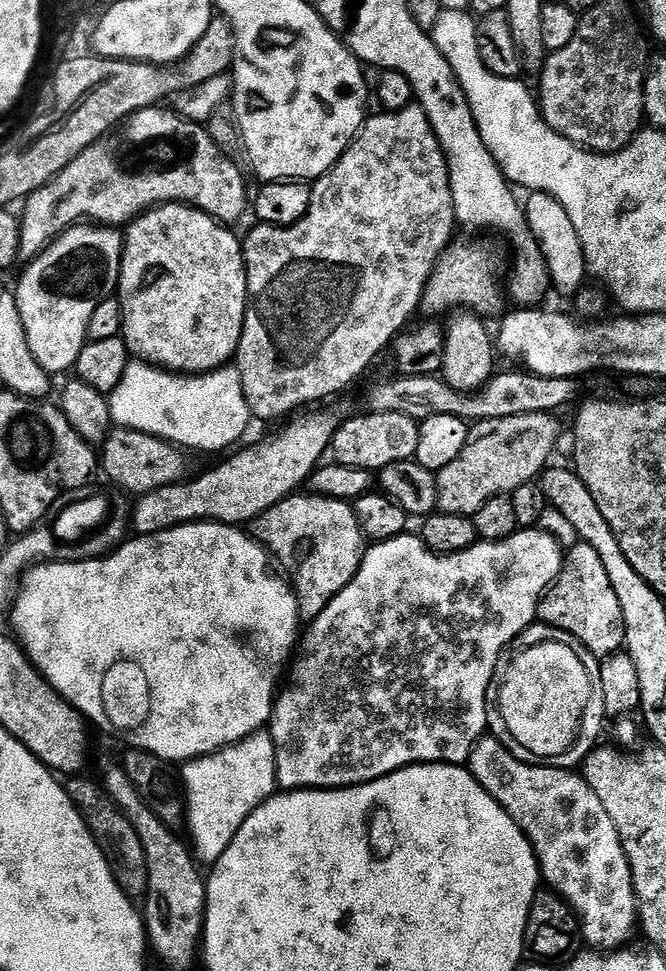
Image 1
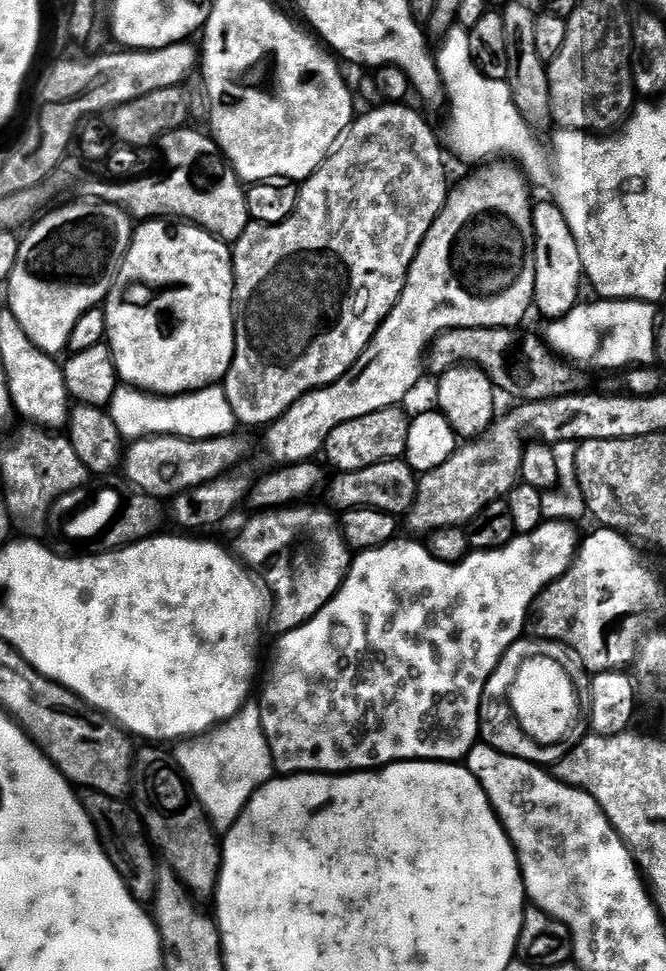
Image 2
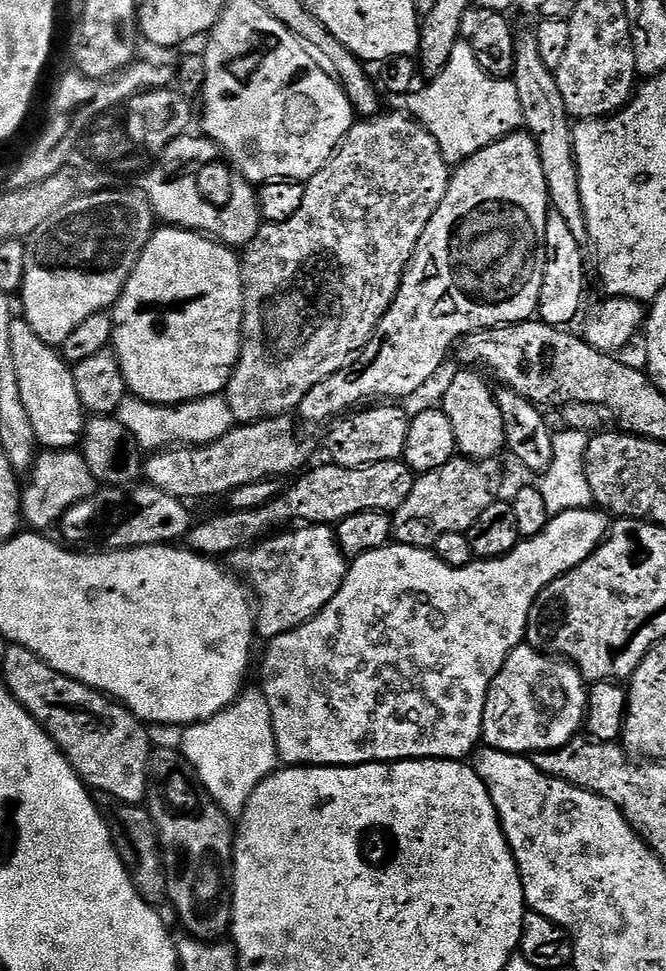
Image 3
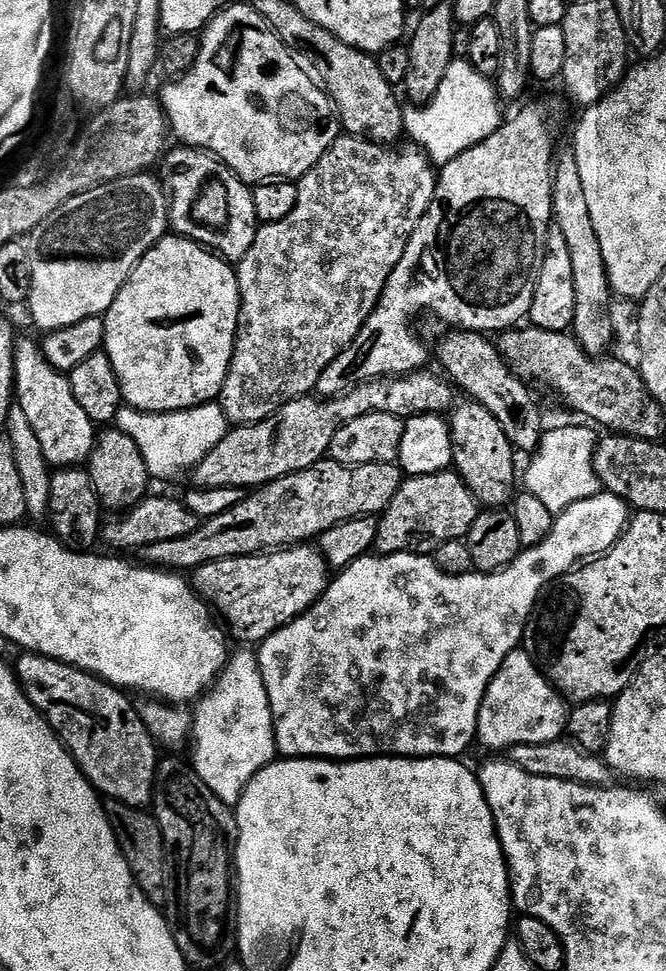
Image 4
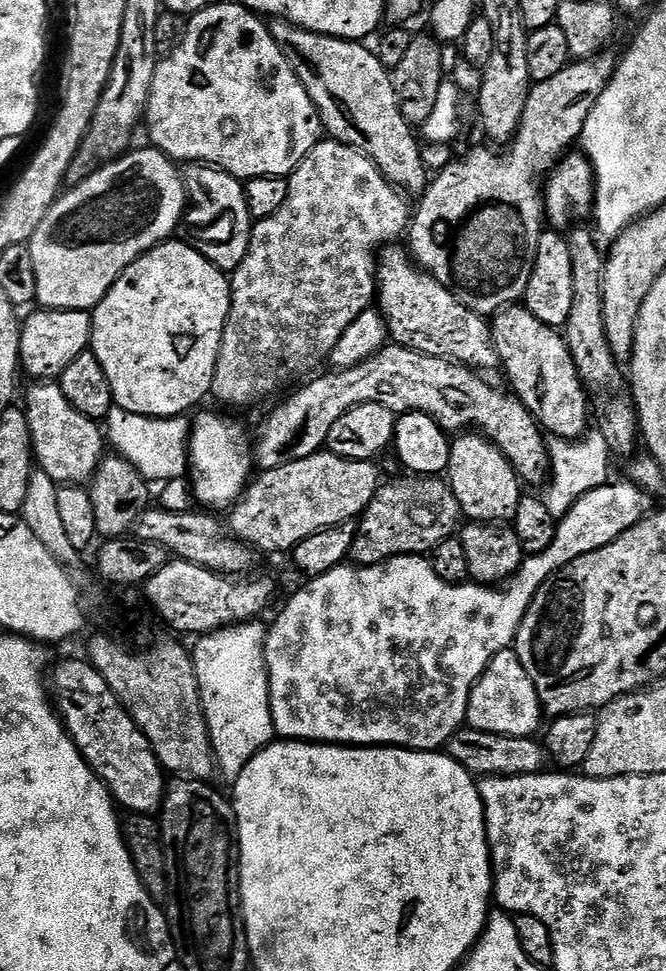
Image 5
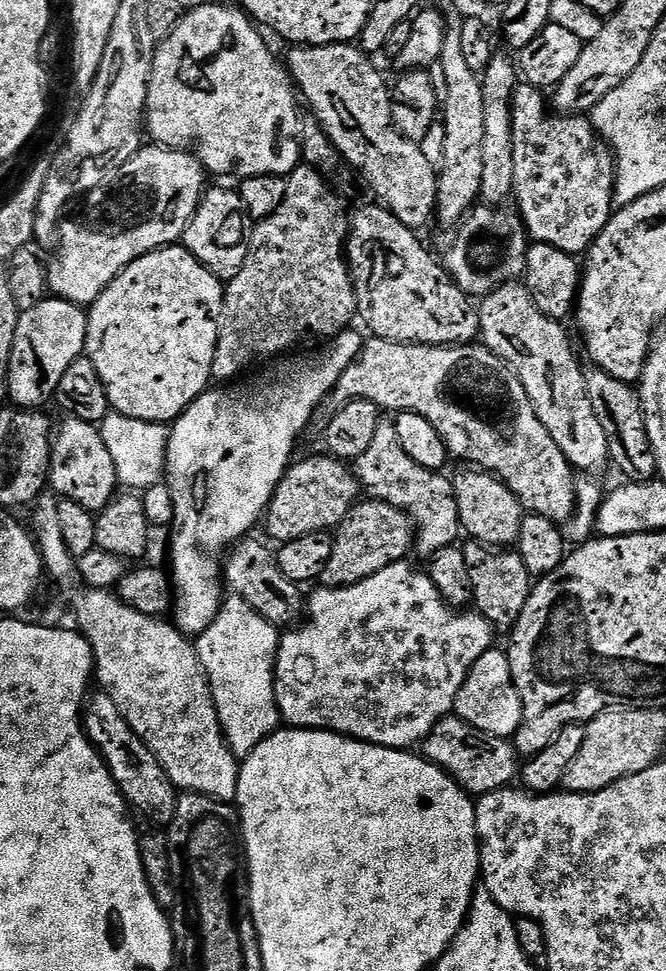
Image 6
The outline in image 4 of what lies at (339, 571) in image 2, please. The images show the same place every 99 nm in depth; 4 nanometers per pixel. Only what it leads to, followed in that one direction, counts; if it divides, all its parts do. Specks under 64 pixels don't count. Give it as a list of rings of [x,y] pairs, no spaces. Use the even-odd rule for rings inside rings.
[[[289,546],[267,554],[232,556],[228,560],[215,560],[209,564],[203,564],[201,568],[195,569],[194,587],[213,609],[216,607],[220,611],[221,618],[228,623],[227,631],[229,633],[232,631],[244,643],[241,645],[256,646],[319,600],[320,595],[330,583],[328,571],[330,571],[328,561],[315,547]]]

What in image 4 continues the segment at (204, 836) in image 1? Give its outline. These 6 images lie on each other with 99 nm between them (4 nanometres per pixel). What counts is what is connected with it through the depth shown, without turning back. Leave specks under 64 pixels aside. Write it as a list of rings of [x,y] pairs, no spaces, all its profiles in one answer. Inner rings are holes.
[[[252,650],[233,651],[211,688],[199,697],[192,717],[191,767],[223,804],[234,806],[245,786],[277,759],[272,711],[262,682],[260,662]]]

